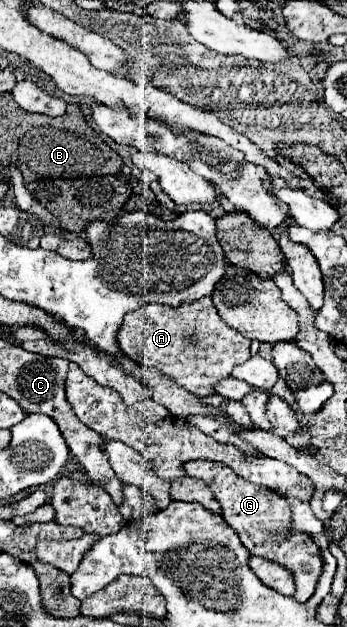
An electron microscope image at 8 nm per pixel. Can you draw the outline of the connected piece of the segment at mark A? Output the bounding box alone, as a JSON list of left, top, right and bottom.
[117,297,251,395]

